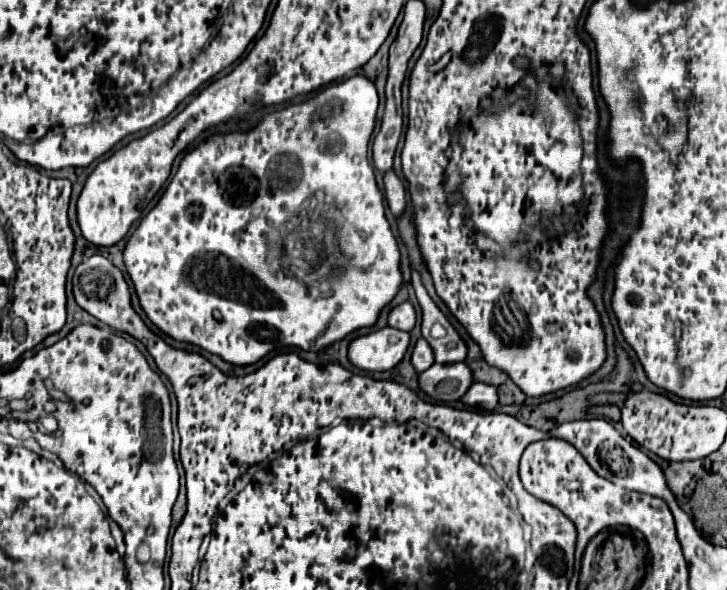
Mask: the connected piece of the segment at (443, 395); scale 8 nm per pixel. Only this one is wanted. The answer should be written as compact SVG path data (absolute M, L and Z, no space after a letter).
M434 363L430 369L420 373L420 387L440 403L460 401L472 385L472 371L464 363L440 365Z

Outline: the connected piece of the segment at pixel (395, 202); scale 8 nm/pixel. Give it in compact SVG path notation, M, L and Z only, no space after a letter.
M386 171L383 182L384 187L386 187L386 199L388 199L388 205L390 205L390 211L396 217L400 217L406 209L408 199L404 182L394 171Z

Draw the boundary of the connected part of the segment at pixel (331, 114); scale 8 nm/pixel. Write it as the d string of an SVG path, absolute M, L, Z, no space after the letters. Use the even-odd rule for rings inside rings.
M358 73L358 75L352 75L350 79L344 79L340 83L324 87L322 91L314 93L310 99L306 99L302 103L294 103L294 105L288 105L288 107L284 107L280 111L264 115L246 133L226 133L226 135L214 133L214 135L206 137L202 143L198 143L192 151L188 151L184 155L184 159L180 161L178 171L172 177L170 185L166 187L164 195L154 205L154 209L140 221L140 225L128 237L126 247L124 247L124 265L126 265L126 271L128 271L130 279L132 279L132 283L134 283L140 307L144 309L148 319L164 335L172 337L174 341L196 345L196 347L200 347L200 349L204 349L208 353L214 353L214 355L222 357L224 361L228 361L232 365L238 365L238 367L246 367L246 365L258 363L268 353L280 351L280 349L286 349L286 347L302 347L306 351L321 351L332 345L332 343L336 343L336 341L342 341L344 337L348 337L350 333L354 333L354 331L358 331L362 327L372 327L378 321L380 311L396 297L396 293L398 293L398 289L400 289L400 285L404 281L402 273L400 273L400 249L398 249L396 237L394 237L394 233L390 229L390 223L388 223L388 219L384 215L383 193L376 185L374 167L368 161L368 143L370 143L370 137L374 133L374 127L376 127L376 111L378 111L376 87L374 87L374 83L370 79L366 79L366 75ZM284 177L290 177L290 187L278 183L278 179L284 179ZM320 191L322 191L324 203L332 203L332 205L342 205L344 207L344 217L348 221L348 227L354 227L360 233L358 235L358 243L350 245L350 251L352 251L354 257L350 259L346 273L338 279L338 301L330 301L331 297L322 297L324 289L318 287L316 281L310 281L310 283L306 283L302 279L296 281L294 277L288 275L288 255L304 255L304 249L310 249L310 239L302 241L302 247L296 253L290 253L290 251L282 249L282 239L286 239L286 235L290 235L290 239L292 239L292 235L296 233L294 241L298 241L298 213L306 213L308 221L310 221L312 213L310 213L308 207L316 207L318 205L316 197L318 197ZM214 311L218 311L222 315L222 321L214 319Z

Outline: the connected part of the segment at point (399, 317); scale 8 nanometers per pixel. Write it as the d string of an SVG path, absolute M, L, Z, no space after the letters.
M402 303L398 307L394 307L388 315L388 325L402 329L402 331L412 331L416 325L416 311L412 307L412 303Z

